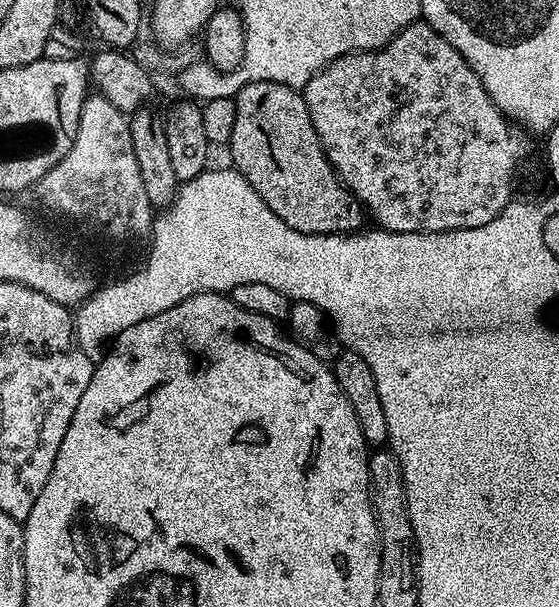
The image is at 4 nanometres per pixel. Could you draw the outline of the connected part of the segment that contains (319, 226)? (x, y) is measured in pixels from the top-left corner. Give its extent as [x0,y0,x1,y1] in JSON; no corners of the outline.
[227,81,367,235]

